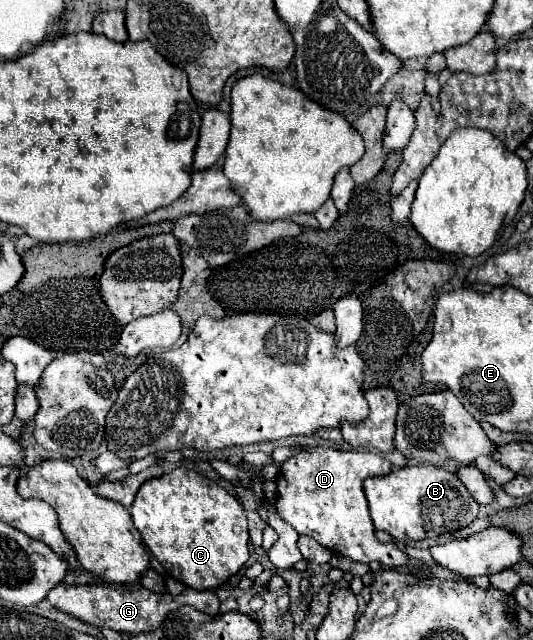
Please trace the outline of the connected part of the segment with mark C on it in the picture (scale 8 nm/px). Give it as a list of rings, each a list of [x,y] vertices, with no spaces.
[[[185,466],[147,480],[135,496],[131,518],[149,552],[183,586],[213,590],[249,560],[247,520],[237,498]]]

